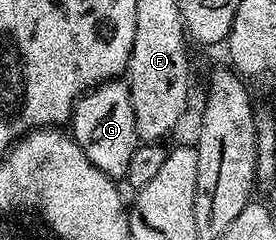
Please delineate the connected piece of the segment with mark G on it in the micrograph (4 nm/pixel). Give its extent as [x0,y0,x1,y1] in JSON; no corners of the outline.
[72,78,140,181]

